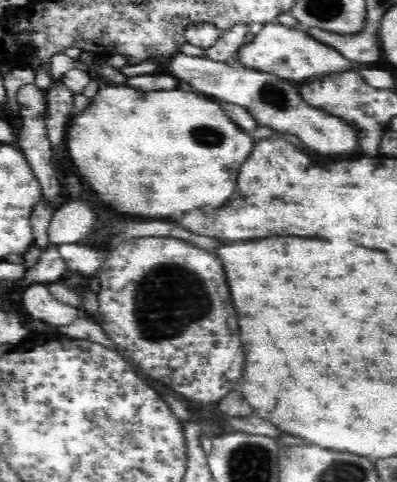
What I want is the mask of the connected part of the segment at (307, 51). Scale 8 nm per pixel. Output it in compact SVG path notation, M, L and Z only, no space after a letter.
M270 22L256 28L253 40L239 48L237 64L275 74L286 80L312 80L316 74L341 73L352 70L352 66L356 70L356 64L352 64L349 58L340 56L340 52L328 43L314 38L305 27L288 27L284 23Z

